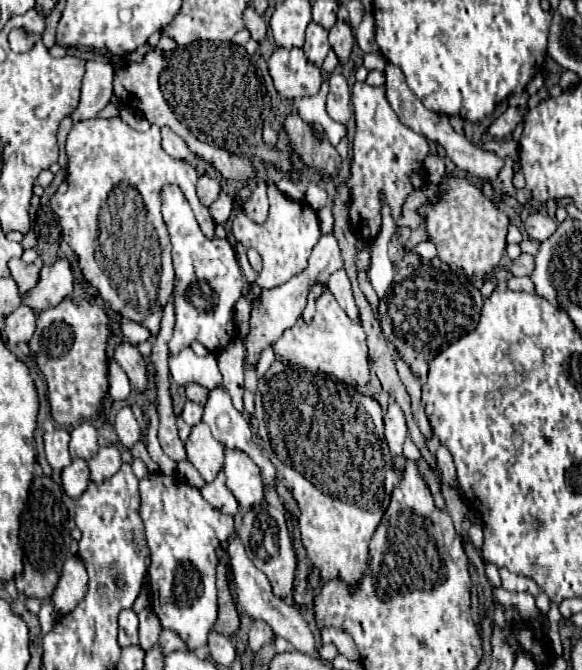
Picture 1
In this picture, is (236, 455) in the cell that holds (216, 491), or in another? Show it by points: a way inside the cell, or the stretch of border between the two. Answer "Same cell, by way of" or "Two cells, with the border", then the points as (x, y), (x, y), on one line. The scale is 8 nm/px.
Two cells, with the border (222, 469), (224, 469), (227, 477), (227, 488), (237, 499), (241, 511)

